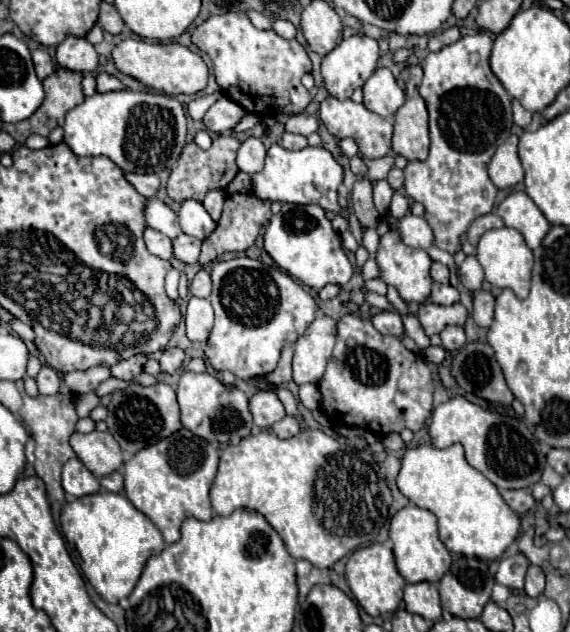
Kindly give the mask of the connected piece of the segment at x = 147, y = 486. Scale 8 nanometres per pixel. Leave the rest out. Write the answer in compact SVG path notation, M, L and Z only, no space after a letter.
M182 428L174 436L160 440L140 452L124 464L124 494L128 500L146 514L162 532L166 544L174 544L180 538L180 526L184 518L212 520L210 486L218 470L218 450L208 442Z

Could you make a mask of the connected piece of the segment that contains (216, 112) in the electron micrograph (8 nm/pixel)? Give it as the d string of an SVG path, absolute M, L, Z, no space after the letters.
M222 98L218 100L204 116L204 124L210 132L216 132L216 134L222 134L226 130L234 130L234 126L240 122L240 118L246 114L246 110L236 104L234 100L230 98Z

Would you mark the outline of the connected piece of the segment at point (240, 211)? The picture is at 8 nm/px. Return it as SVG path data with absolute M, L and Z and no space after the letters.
M230 194L226 198L224 204L224 212L222 218L216 226L216 230L202 242L202 252L198 262L204 266L212 260L216 260L216 256L224 254L224 252L242 252L246 248L250 248L254 244L254 240L260 234L260 228L270 220L272 212L270 212L270 202L264 202L252 194Z

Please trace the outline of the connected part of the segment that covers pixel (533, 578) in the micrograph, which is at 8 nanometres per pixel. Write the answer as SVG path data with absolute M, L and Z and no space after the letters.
M528 566L524 590L532 598L538 598L544 592L544 572L542 572L540 566Z

